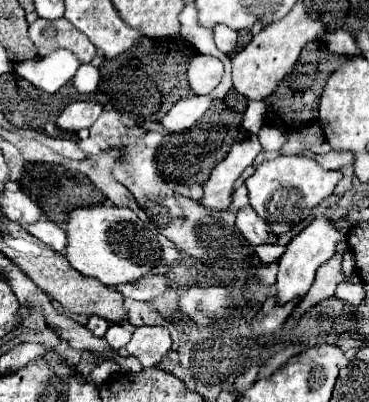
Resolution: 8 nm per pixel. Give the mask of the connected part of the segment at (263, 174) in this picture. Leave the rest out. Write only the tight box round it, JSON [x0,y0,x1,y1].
[245,155,339,233]

